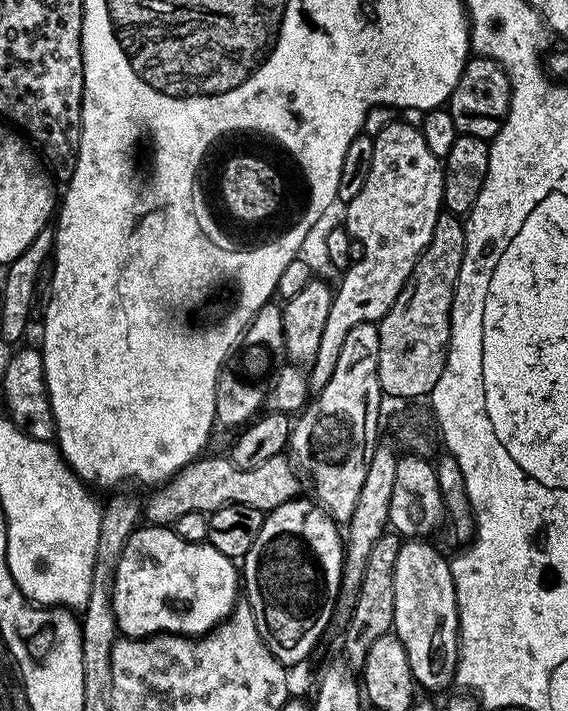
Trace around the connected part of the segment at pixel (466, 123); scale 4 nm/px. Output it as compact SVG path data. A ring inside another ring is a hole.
M473 55L462 70L462 78L458 78L458 86L454 86L446 107L454 118L454 126L459 135L491 141L502 130L511 101L512 87L506 70L502 70L497 60Z

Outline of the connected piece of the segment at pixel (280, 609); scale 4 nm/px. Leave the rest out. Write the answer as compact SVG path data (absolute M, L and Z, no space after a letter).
M297 498L288 500L265 515L262 530L254 538L254 546L242 561L242 592L250 610L254 610L254 622L258 622L258 634L262 634L264 644L285 666L300 664L316 648L316 643L324 636L332 611L338 608L341 599L340 579L343 577L345 543L337 521L316 503L315 499Z

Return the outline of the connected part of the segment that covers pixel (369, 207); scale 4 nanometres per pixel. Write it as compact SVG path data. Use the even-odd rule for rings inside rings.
M388 124L380 133L374 136L374 163L370 165L370 174L366 178L366 182L362 185L362 190L358 193L358 198L354 198L346 205L348 212L348 221L346 227L349 236L353 240L362 242L366 248L366 254L363 255L362 261L354 261L351 266L343 273L344 276L340 280L340 288L335 289L332 305L330 306L330 314L326 318L326 326L322 330L322 339L318 346L318 354L312 359L308 373L308 390L309 393L315 394L325 389L326 382L330 382L331 376L334 374L334 366L338 366L338 354L342 354L342 345L346 342L346 334L350 334L350 330L354 330L354 326L362 326L363 324L376 324L390 310L390 306L394 306L394 302L398 298L398 294L402 290L402 286L410 278L410 274L414 270L414 266L418 262L418 258L424 253L424 248L430 242L430 238L434 234L434 226L438 222L438 218L442 215L444 199L442 198L442 190L444 189L444 166L441 157L434 154L434 150L430 150L430 146L426 144L426 138L420 133L419 127L413 124Z

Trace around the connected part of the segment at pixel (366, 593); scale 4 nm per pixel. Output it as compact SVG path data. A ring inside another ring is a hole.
M385 532L370 551L364 570L361 588L353 608L349 611L349 620L344 630L342 658L355 672L364 667L366 654L379 637L387 636L393 629L394 618L394 565L397 562L398 550L402 543L399 533Z

